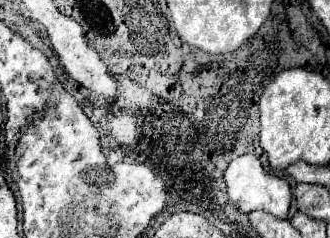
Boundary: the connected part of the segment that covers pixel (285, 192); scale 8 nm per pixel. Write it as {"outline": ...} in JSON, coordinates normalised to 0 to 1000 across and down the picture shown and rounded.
{"outline":[[[736,647],[736,655],[718,655],[712,672],[700,672],[682,714],[682,765],[688,765],[694,832],[718,857],[718,874],[730,891],[755,899],[773,874],[797,874],[803,891],[821,891],[827,908],[870,916],[876,857],[882,857],[882,790],[876,790],[870,756],[803,723],[791,672],[773,647]]]}

